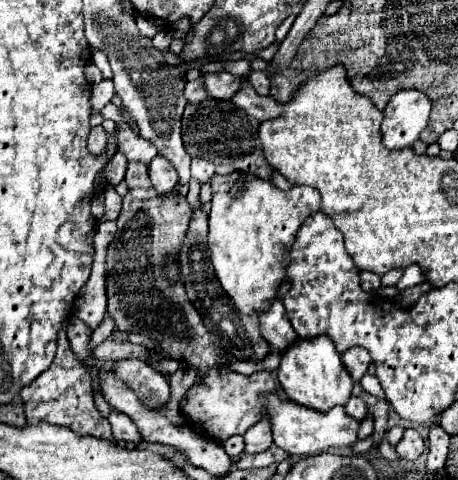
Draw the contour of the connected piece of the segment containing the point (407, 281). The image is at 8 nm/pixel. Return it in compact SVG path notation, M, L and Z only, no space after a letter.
M412 264L408 266L399 282L395 285L399 292L410 288L417 284L420 284L423 281L423 275L421 268L417 264Z

